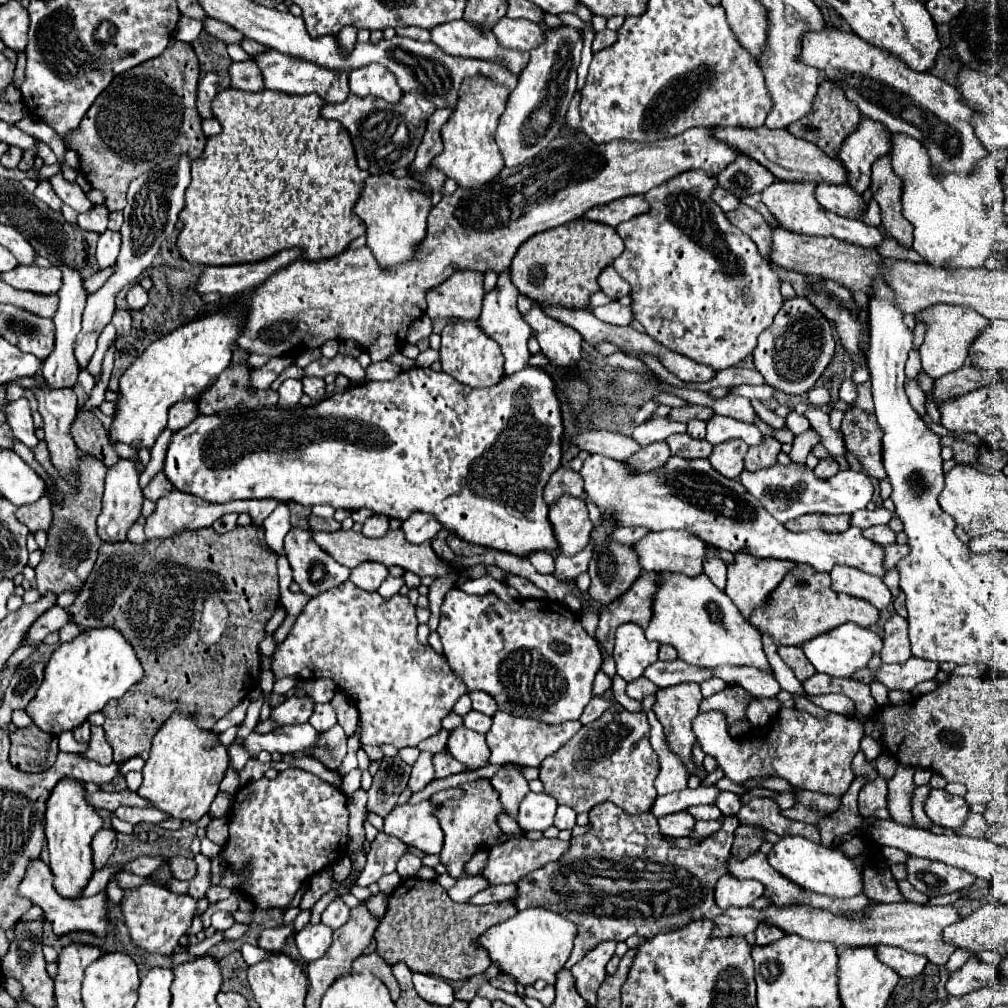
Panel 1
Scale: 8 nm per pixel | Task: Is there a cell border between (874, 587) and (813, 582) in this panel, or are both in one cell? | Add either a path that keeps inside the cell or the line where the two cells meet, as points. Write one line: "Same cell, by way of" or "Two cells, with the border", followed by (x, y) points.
Two cells, with the border (830, 573), (831, 589), (834, 592), (867, 600), (879, 611)

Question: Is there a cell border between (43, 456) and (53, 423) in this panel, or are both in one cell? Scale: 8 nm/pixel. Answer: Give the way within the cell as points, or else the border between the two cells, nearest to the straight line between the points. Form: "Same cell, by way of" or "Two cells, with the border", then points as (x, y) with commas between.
Two cells, with the border (45, 439), (50, 451), (52, 462), (55, 463), (56, 468), (59, 469), (61, 475), (65, 475), (67, 479), (70, 479)

